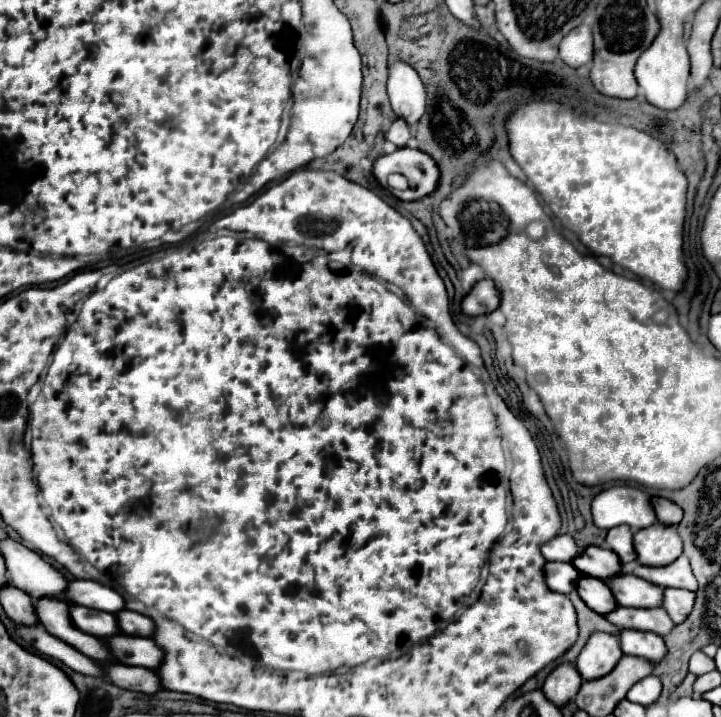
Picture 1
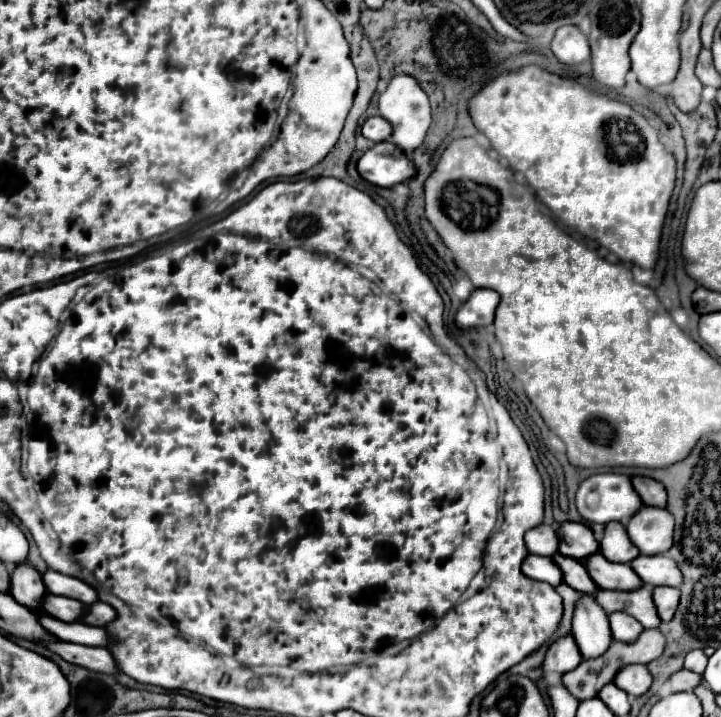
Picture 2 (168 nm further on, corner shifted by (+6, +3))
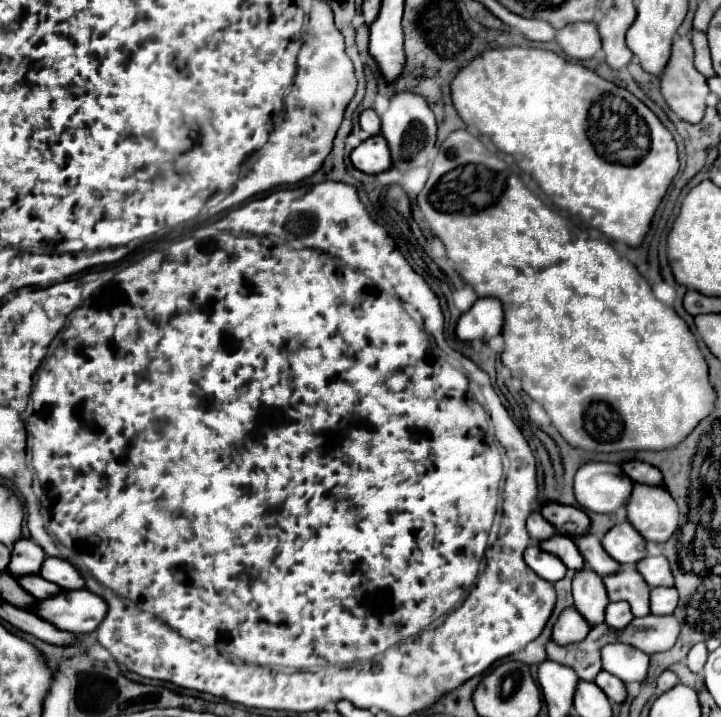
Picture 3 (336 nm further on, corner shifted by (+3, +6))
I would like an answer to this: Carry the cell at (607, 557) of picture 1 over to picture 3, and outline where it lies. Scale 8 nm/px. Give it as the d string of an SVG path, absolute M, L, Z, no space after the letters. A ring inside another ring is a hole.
M549 502L541 508L541 514L547 522L555 526L557 534L565 534L569 538L577 538L579 534L585 534L591 524L587 512L575 506L563 506L563 504Z

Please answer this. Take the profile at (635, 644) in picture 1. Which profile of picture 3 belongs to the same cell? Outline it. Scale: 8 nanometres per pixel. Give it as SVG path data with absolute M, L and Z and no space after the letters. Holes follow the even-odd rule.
M613 602L613 604L607 606L605 624L611 626L611 628L615 628L615 630L623 630L625 626L629 626L629 622L631 622L633 618L635 618L635 616L631 614L627 602Z

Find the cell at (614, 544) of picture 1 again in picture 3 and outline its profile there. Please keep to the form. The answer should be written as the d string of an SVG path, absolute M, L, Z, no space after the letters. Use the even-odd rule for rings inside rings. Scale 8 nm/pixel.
M629 522L613 526L603 536L601 544L609 552L609 556L613 560L617 560L619 564L631 564L631 562L635 564L635 562L639 562L641 558L647 556L645 540Z

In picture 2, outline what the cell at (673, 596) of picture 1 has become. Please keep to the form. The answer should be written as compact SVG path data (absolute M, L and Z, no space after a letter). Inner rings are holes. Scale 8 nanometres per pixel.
M656 587L654 589L654 605L662 621L670 621L680 601L680 591L674 587Z

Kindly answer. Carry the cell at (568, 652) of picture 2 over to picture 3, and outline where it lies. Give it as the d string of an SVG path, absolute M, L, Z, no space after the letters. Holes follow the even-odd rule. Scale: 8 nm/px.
M567 608L555 628L553 628L553 642L557 646L569 646L569 644L577 644L585 640L585 634L589 634L589 624L585 622L585 618L575 610L575 608Z

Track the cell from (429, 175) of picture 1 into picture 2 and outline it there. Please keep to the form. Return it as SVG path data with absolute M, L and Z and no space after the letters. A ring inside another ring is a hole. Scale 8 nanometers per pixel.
M376 143L358 159L358 173L378 187L392 187L414 177L416 169L392 143Z

